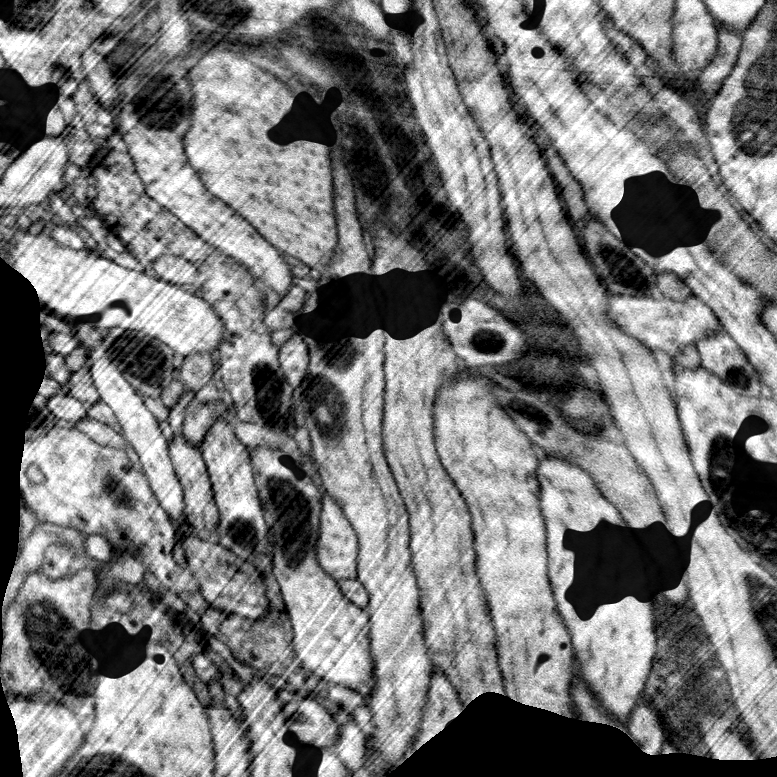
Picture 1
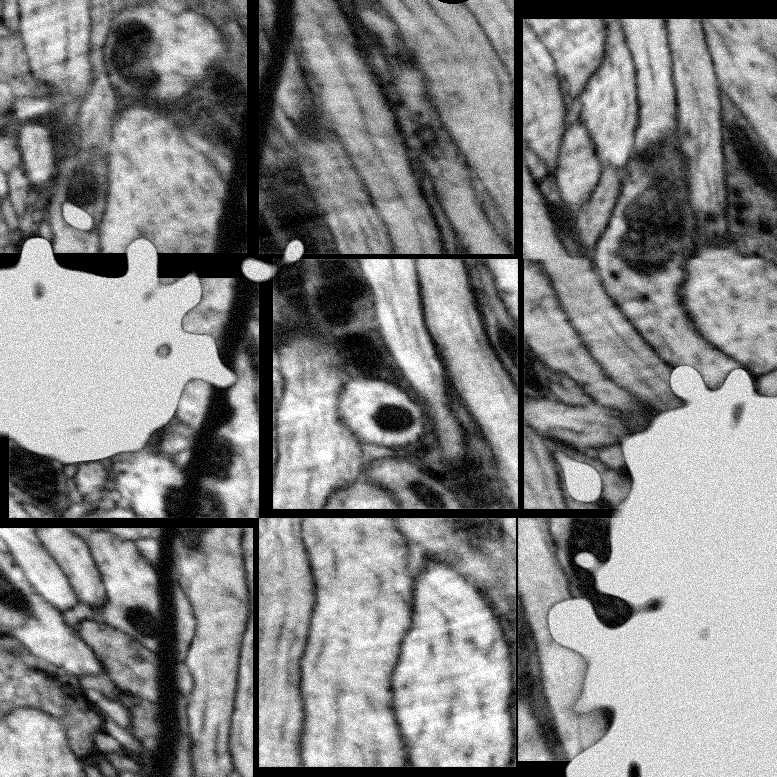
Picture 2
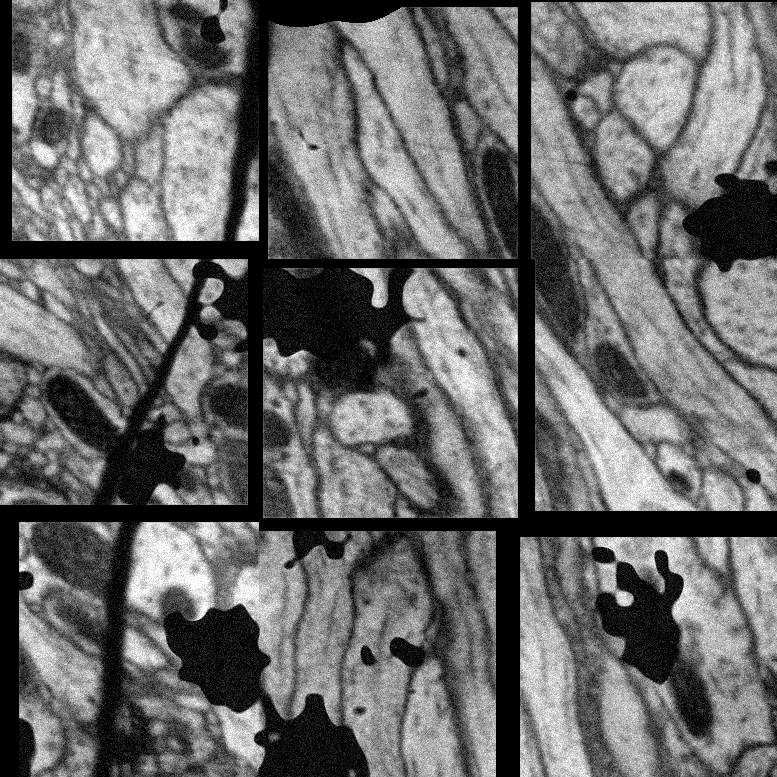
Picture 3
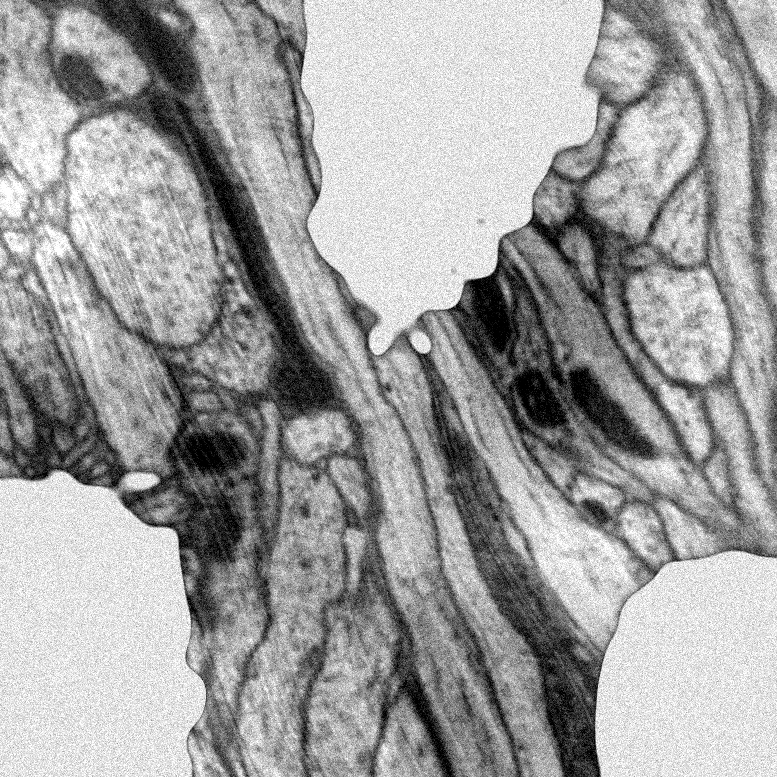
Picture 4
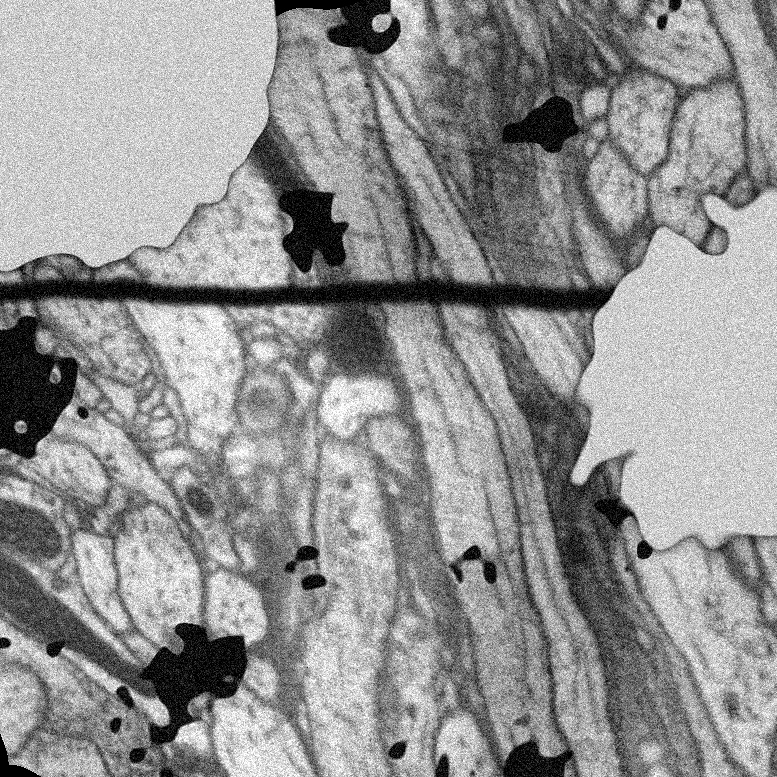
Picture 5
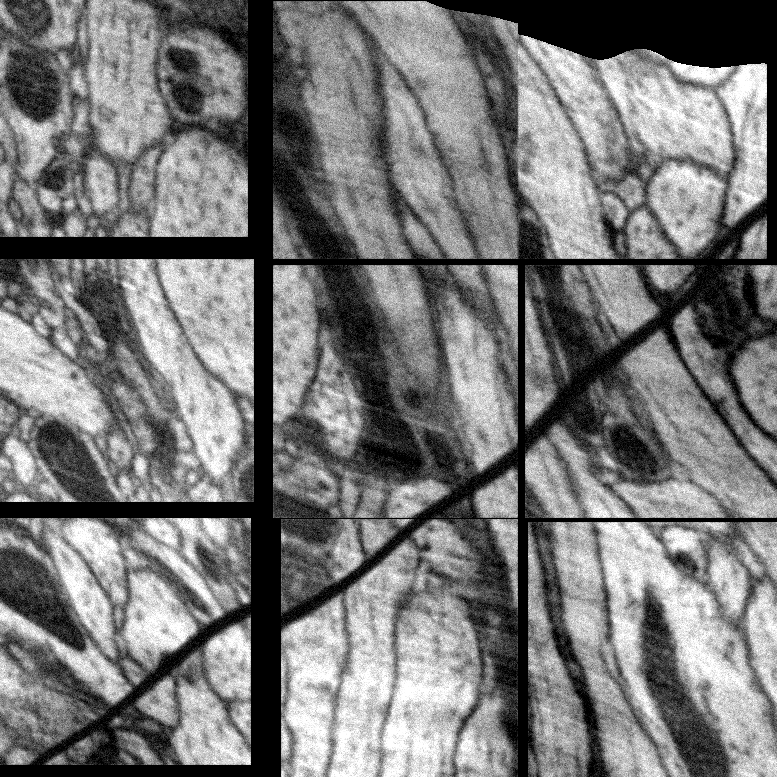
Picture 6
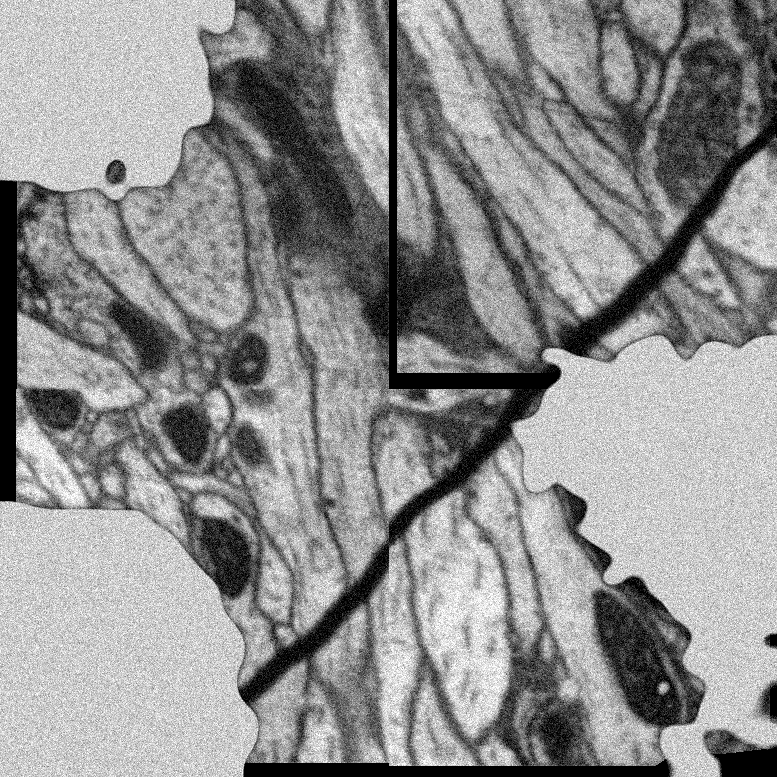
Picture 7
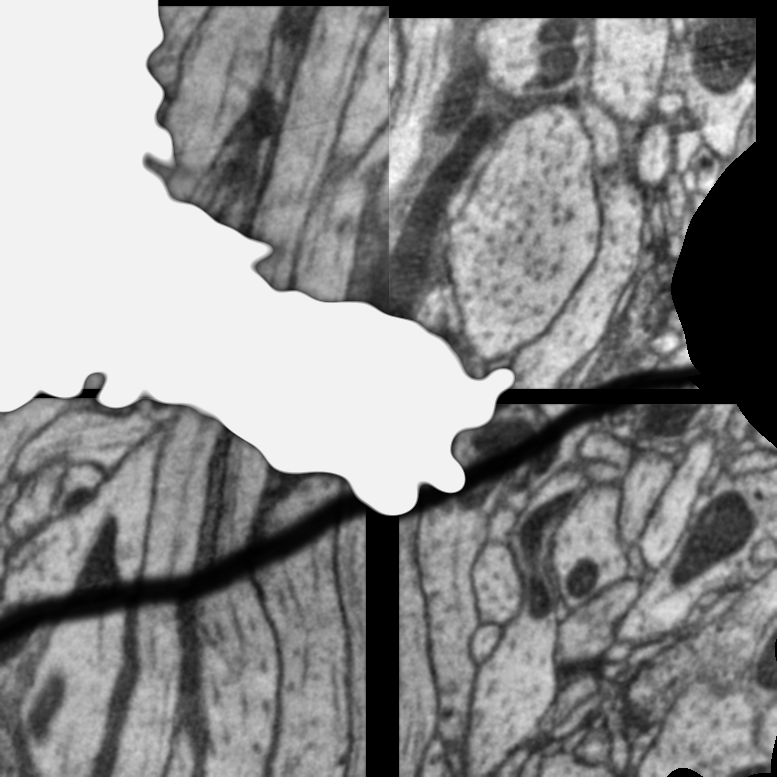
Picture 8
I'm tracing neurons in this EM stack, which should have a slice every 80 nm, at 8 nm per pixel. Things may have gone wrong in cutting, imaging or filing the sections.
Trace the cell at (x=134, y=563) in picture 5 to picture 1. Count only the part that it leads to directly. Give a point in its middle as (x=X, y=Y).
(x=242, y=523)

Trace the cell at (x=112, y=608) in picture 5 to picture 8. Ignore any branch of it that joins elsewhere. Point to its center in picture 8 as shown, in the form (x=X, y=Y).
(x=669, y=516)

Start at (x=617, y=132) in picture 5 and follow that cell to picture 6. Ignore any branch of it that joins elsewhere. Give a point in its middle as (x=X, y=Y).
(x=686, y=199)

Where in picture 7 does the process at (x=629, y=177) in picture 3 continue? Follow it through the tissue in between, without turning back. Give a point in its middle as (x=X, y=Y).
(x=620, y=66)

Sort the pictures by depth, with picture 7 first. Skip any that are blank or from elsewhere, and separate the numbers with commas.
7, 1, 2, 8, 6, 3, 4, 5

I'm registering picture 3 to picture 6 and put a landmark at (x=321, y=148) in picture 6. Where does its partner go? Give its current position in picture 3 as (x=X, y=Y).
(x=272, y=101)

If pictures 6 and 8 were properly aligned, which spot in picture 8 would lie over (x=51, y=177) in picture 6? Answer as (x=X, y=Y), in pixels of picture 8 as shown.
(x=705, y=158)

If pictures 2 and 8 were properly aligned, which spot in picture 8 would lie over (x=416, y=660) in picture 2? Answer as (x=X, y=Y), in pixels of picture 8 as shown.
(x=256, y=611)

